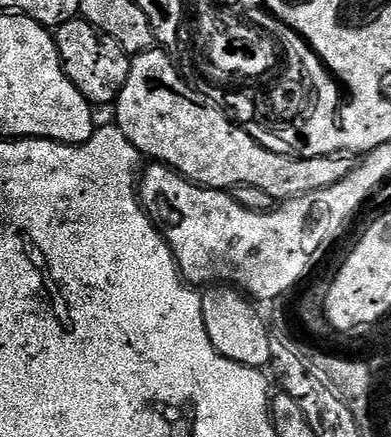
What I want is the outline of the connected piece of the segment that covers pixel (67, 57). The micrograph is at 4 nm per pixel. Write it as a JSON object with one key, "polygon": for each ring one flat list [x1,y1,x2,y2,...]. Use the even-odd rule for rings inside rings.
{"polygon":[[80,18,60,24,55,29,55,39,67,78,77,87,79,94,83,94,83,98,88,100,90,105,112,105,127,82,131,63,131,58,123,50,123,46,119,46,115,38,103,34,103,30,91,26,91,22]]}

